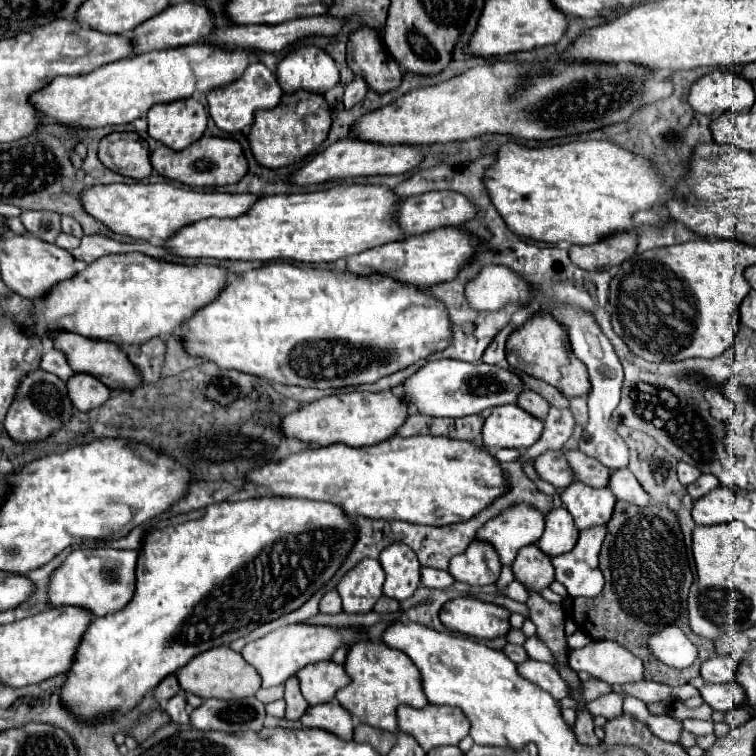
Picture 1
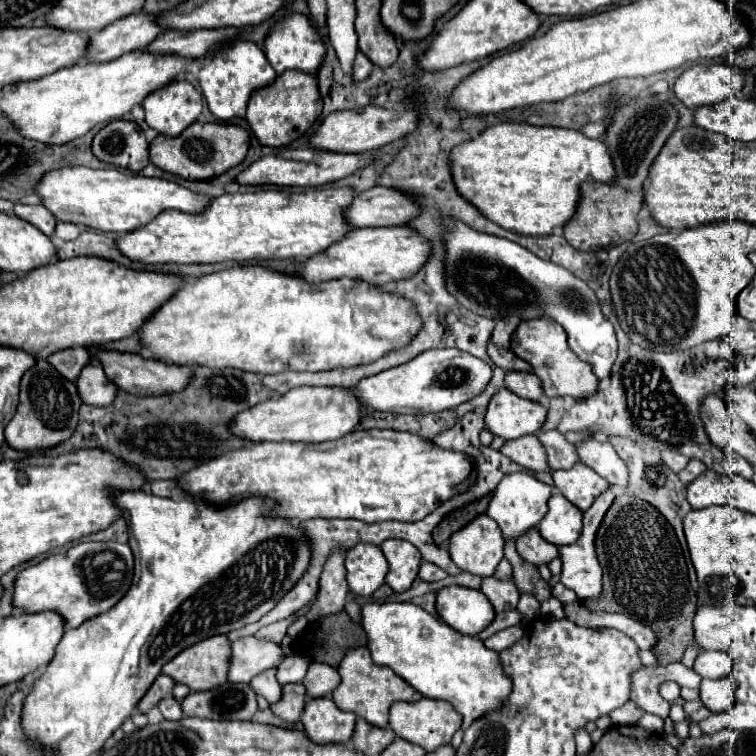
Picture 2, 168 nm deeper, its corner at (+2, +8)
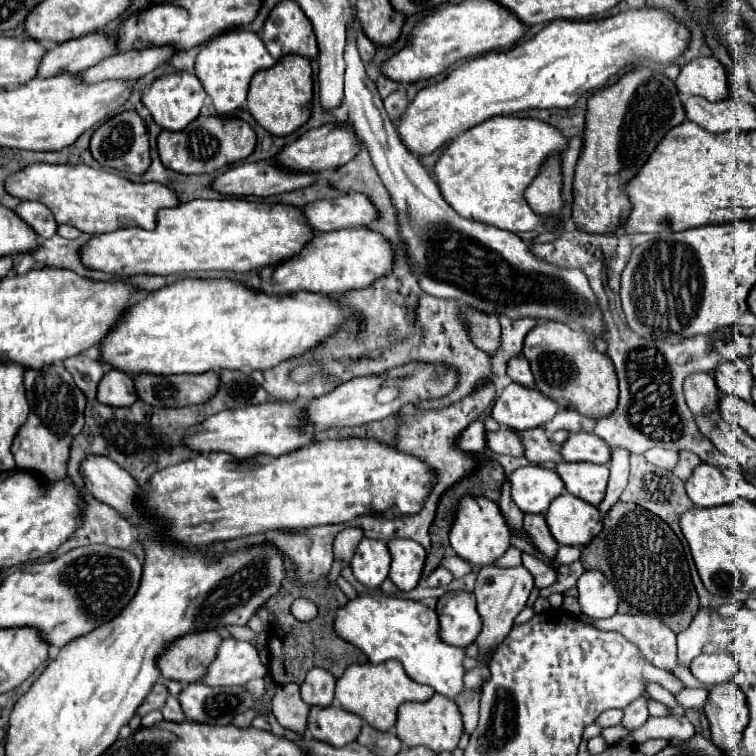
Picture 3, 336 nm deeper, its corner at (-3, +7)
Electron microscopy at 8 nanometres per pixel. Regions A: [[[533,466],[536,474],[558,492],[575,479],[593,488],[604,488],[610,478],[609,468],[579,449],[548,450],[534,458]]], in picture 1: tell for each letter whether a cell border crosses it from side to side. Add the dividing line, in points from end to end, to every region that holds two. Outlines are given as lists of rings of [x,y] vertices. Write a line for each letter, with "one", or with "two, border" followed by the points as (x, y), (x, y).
A: two, border (563, 451), (562, 455), (574, 479)

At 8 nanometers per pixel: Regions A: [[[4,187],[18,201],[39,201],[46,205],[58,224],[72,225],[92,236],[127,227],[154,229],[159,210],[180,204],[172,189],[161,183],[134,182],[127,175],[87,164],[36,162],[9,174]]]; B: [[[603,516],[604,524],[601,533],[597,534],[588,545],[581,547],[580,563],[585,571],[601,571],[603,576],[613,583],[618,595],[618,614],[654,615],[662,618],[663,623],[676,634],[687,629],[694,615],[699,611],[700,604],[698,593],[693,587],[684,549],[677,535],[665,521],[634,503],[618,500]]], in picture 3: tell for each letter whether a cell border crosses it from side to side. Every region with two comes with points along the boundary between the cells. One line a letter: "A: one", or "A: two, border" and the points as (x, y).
A: one
B: one

